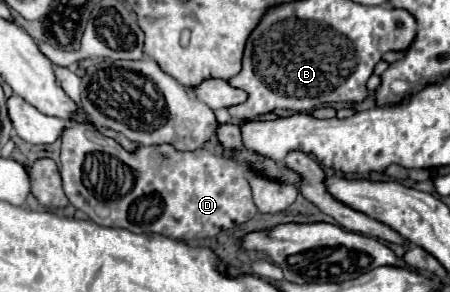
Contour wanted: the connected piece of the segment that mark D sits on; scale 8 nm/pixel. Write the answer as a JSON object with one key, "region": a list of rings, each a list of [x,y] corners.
{"region":[[[69,126],[61,144],[61,180],[69,202],[83,210],[95,224],[125,228],[135,234],[161,234],[175,240],[197,240],[217,236],[221,230],[243,224],[255,216],[257,208],[251,200],[251,188],[245,178],[245,168],[233,156],[217,154],[215,150],[177,152],[173,146],[141,146],[137,154],[125,154],[109,138],[101,138],[89,126]]]}

